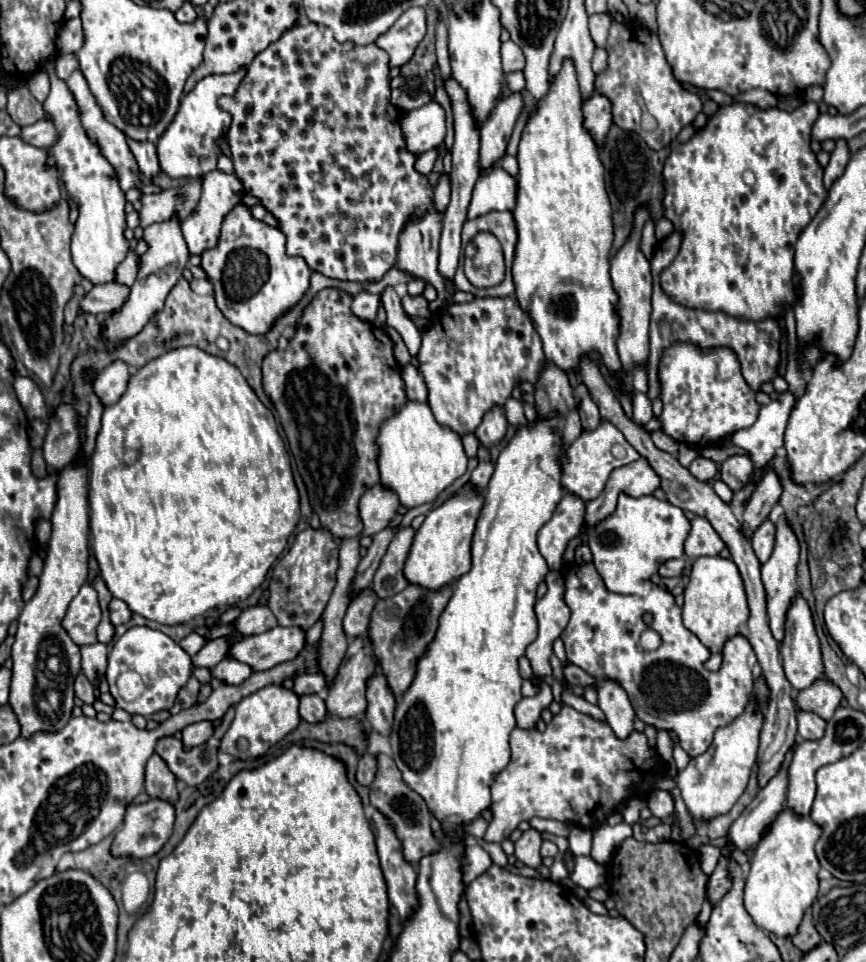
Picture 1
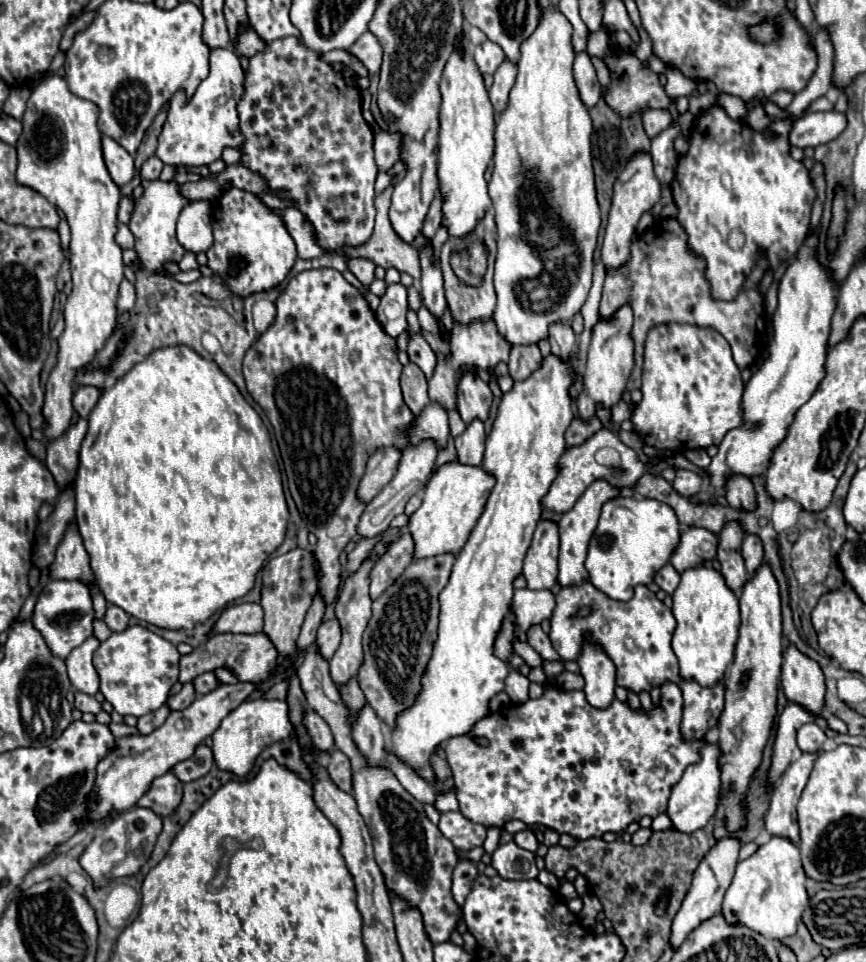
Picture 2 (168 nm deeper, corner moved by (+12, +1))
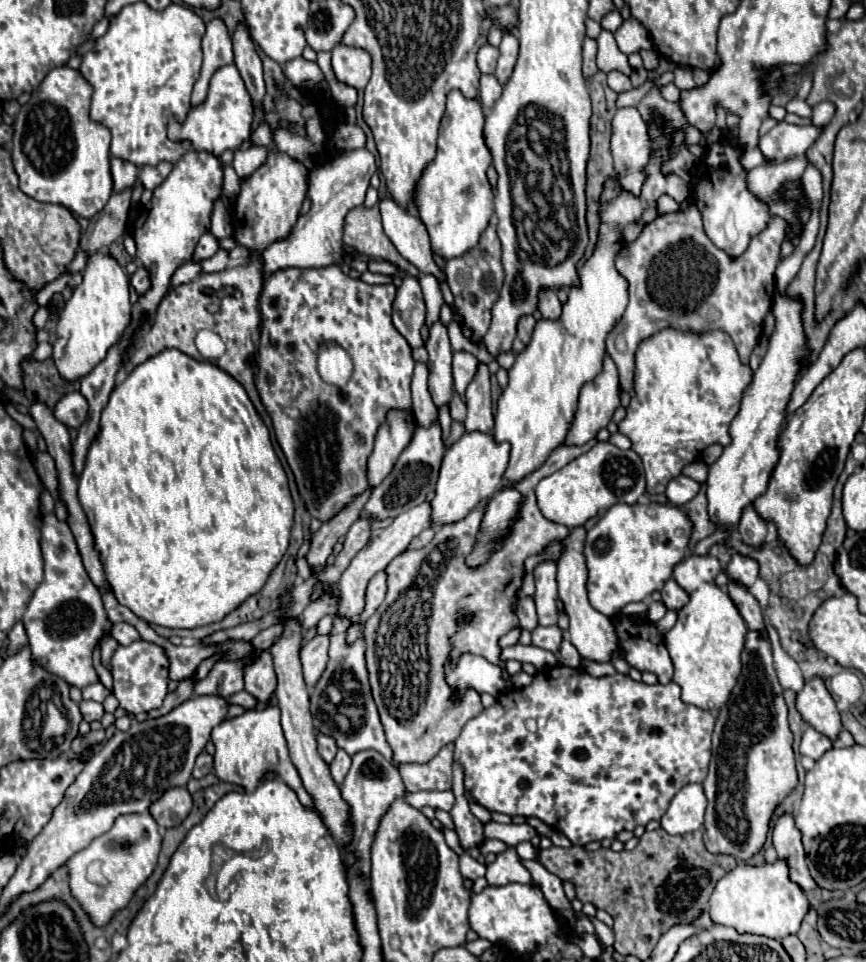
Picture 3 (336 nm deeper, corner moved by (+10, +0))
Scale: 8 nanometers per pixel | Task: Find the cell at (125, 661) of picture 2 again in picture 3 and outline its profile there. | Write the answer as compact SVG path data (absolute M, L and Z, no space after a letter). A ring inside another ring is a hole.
M136 640L130 646L118 646L110 660L110 670L114 678L112 694L118 698L120 708L124 708L130 714L140 714L160 708L164 696L168 694L168 680L170 680L168 668L170 668L170 660L166 650L154 642Z

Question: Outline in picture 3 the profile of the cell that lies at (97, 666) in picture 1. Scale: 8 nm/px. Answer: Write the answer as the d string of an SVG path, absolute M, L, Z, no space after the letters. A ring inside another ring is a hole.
M96 682L96 684L90 684L90 686L84 686L84 688L82 688L82 696L84 696L86 700L102 702L108 694L110 694L110 690L108 690L102 682Z

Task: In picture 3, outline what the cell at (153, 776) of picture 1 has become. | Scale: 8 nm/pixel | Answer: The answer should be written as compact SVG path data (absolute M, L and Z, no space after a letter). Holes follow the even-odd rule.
M170 788L150 806L150 814L160 828L178 826L192 808L192 796L186 788Z

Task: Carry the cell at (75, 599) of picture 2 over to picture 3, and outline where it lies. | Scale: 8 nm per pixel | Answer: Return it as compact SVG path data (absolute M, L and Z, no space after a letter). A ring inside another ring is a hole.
M54 514L44 516L40 544L44 554L44 582L36 588L22 618L34 662L62 676L76 688L94 684L96 670L92 666L92 648L110 624L100 592L82 566L76 540L66 522L56 520Z

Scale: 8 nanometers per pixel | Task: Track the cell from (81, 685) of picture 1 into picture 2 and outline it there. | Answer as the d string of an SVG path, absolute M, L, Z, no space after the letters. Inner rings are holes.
M76 693L76 701L74 701L74 707L78 709L78 711L82 711L82 713L98 713L100 709L102 709L102 705L94 699L94 697L90 697L90 695L86 695L86 693Z

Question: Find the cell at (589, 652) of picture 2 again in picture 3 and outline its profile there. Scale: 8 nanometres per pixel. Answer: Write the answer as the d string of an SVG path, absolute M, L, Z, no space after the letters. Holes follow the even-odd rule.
M576 526L568 532L568 536L562 540L562 552L558 558L558 596L564 604L564 610L570 618L570 642L576 646L578 654L584 660L590 662L610 662L614 658L614 652L618 650L618 638L614 634L614 626L612 620L608 616L604 616L602 612L598 612L590 600L588 600L588 568L586 568L586 558L584 558L584 540L586 540L586 528L584 526Z

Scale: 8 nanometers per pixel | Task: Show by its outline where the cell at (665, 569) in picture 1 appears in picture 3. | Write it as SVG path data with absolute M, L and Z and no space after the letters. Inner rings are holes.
M674 578L666 580L660 594L662 594L662 602L666 604L666 608L674 608L674 610L680 610L682 604L686 604L686 600L688 600L688 592L684 588L680 588Z

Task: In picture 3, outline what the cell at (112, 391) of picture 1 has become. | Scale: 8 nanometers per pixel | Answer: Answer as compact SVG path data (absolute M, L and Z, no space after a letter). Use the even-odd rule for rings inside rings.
M70 392L56 404L54 416L70 428L80 428L88 416L88 400L80 392Z

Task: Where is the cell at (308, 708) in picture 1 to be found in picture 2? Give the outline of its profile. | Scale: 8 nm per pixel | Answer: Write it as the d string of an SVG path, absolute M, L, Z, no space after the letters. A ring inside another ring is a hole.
M308 711L306 717L304 717L304 725L312 737L312 743L324 751L324 753L330 753L334 751L334 737L332 737L332 731L328 727L328 723L324 723L324 719L314 713L314 711Z

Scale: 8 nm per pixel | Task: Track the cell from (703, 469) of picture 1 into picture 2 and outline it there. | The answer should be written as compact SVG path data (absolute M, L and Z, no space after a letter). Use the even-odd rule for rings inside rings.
M678 469L676 471L676 479L672 481L672 487L678 495L682 497L692 497L700 491L700 485L702 485L702 477L694 471L688 471L688 469Z

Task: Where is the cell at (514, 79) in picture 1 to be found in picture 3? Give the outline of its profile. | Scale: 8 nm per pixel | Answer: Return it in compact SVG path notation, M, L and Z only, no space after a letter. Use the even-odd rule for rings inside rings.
M482 76L480 78L480 90L478 90L478 94L480 94L480 102L482 102L484 110L492 108L494 100L498 100L500 92L502 92L502 86L498 84L498 80L494 76Z

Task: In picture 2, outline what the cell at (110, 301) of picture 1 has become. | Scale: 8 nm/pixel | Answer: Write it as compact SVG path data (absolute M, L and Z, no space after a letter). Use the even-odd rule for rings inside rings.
M124 279L120 283L120 295L118 295L118 313L124 313L124 311L130 311L132 309L132 303L136 303L136 287Z

